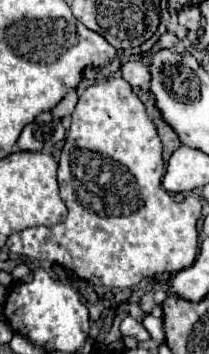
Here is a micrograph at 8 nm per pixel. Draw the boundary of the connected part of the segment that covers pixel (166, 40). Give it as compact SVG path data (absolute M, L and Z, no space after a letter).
M167 32L160 37L157 43L152 47L151 52L156 53L156 51L160 49L173 48L178 42L179 39L173 33Z

